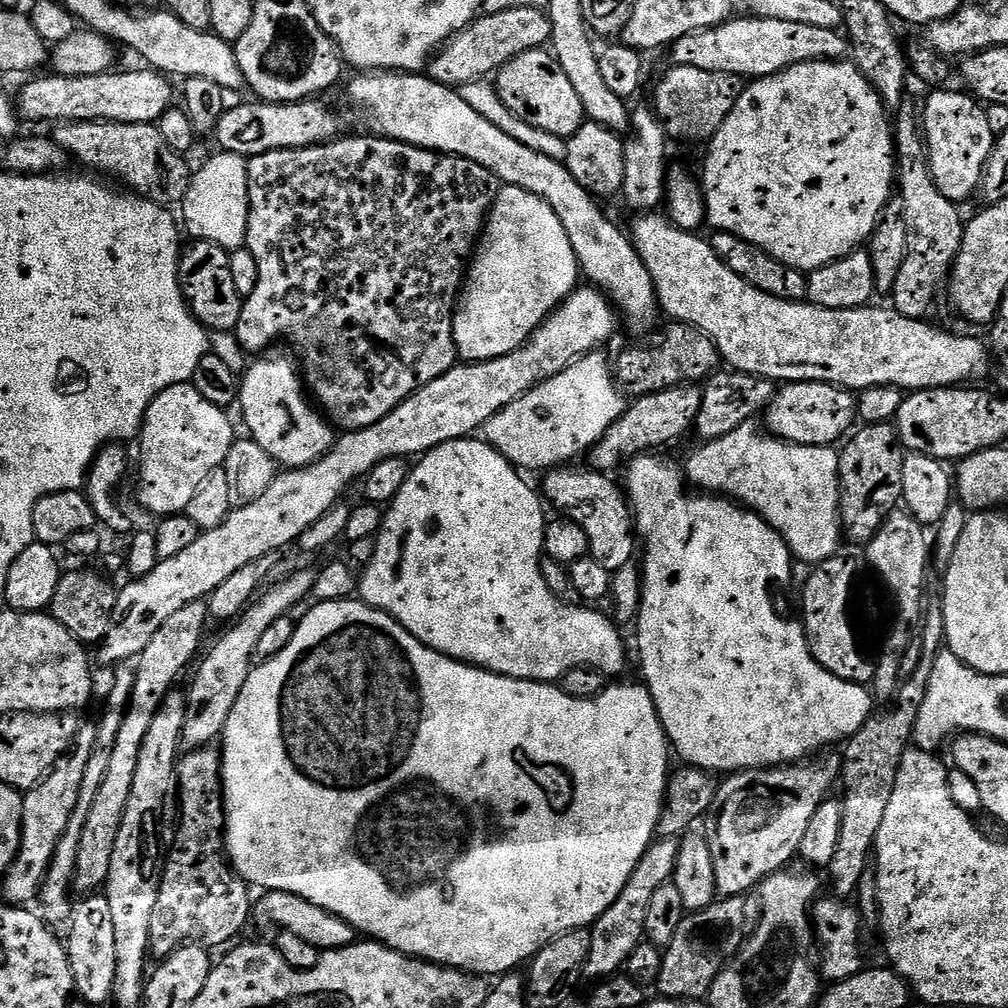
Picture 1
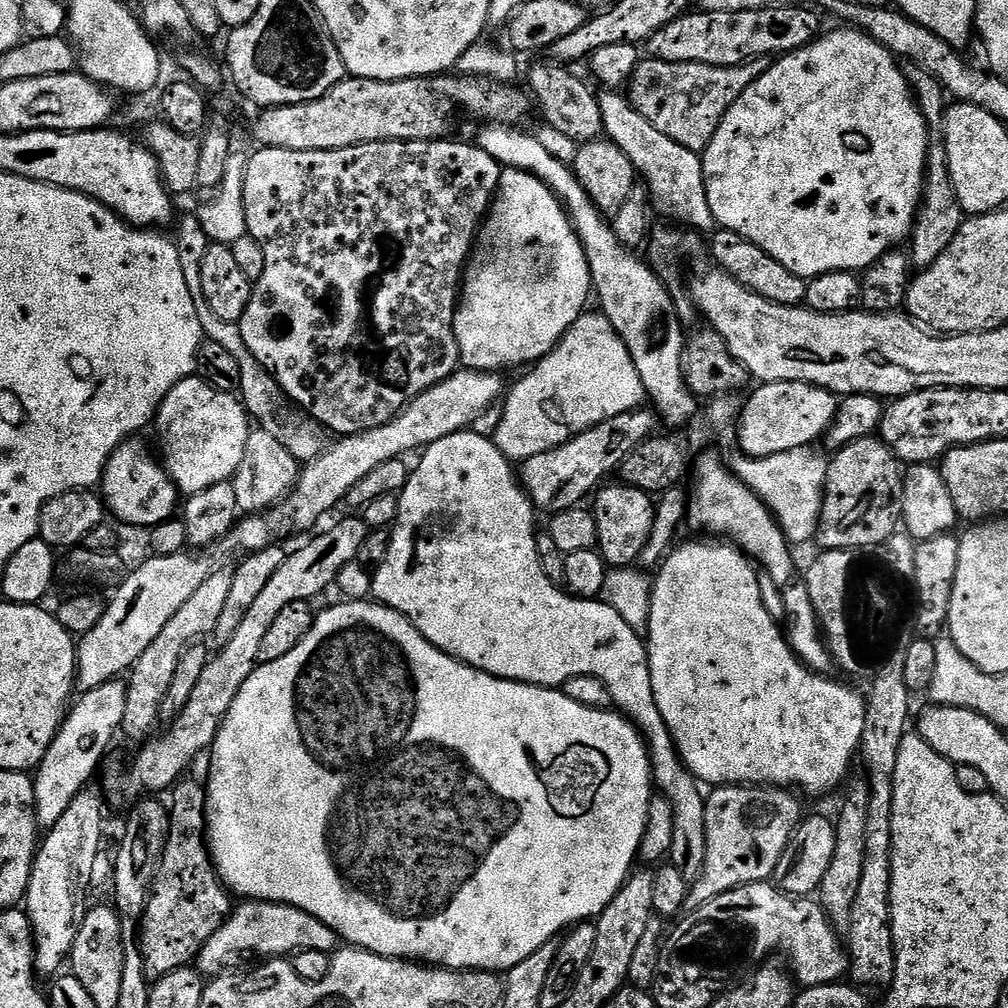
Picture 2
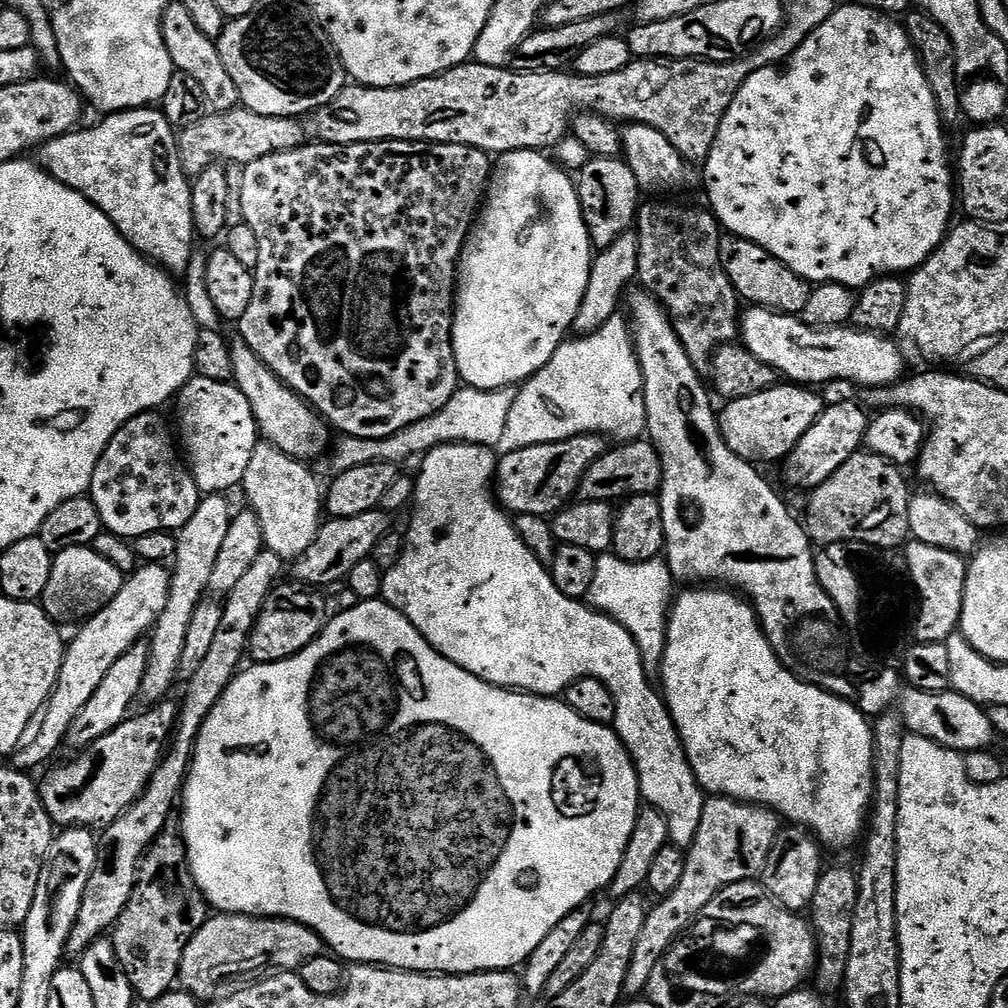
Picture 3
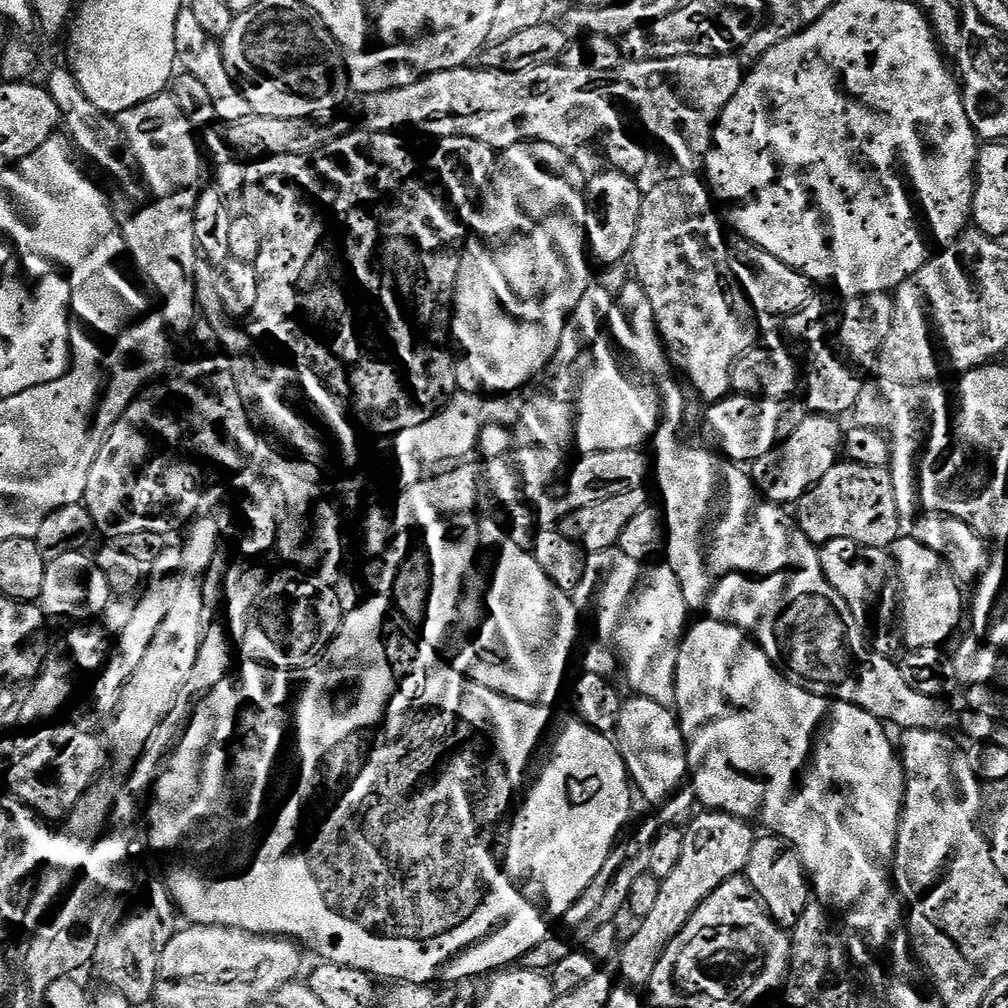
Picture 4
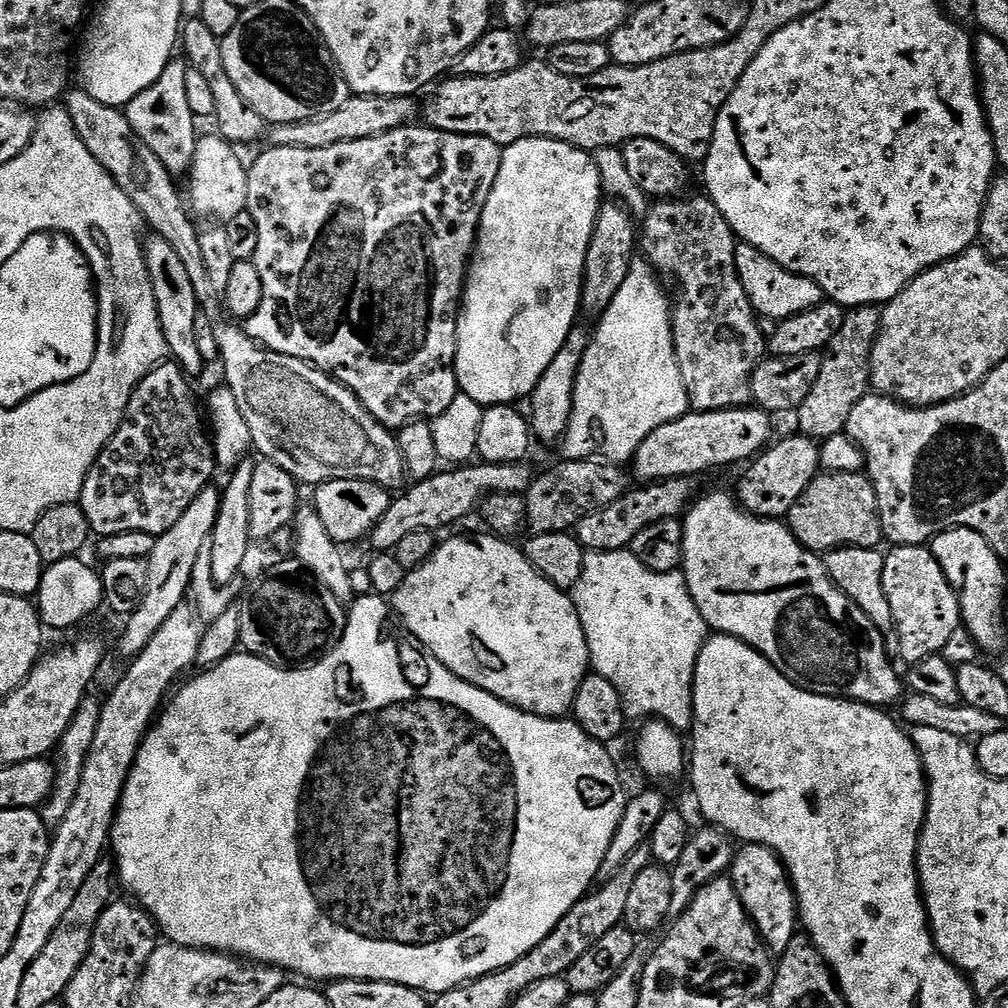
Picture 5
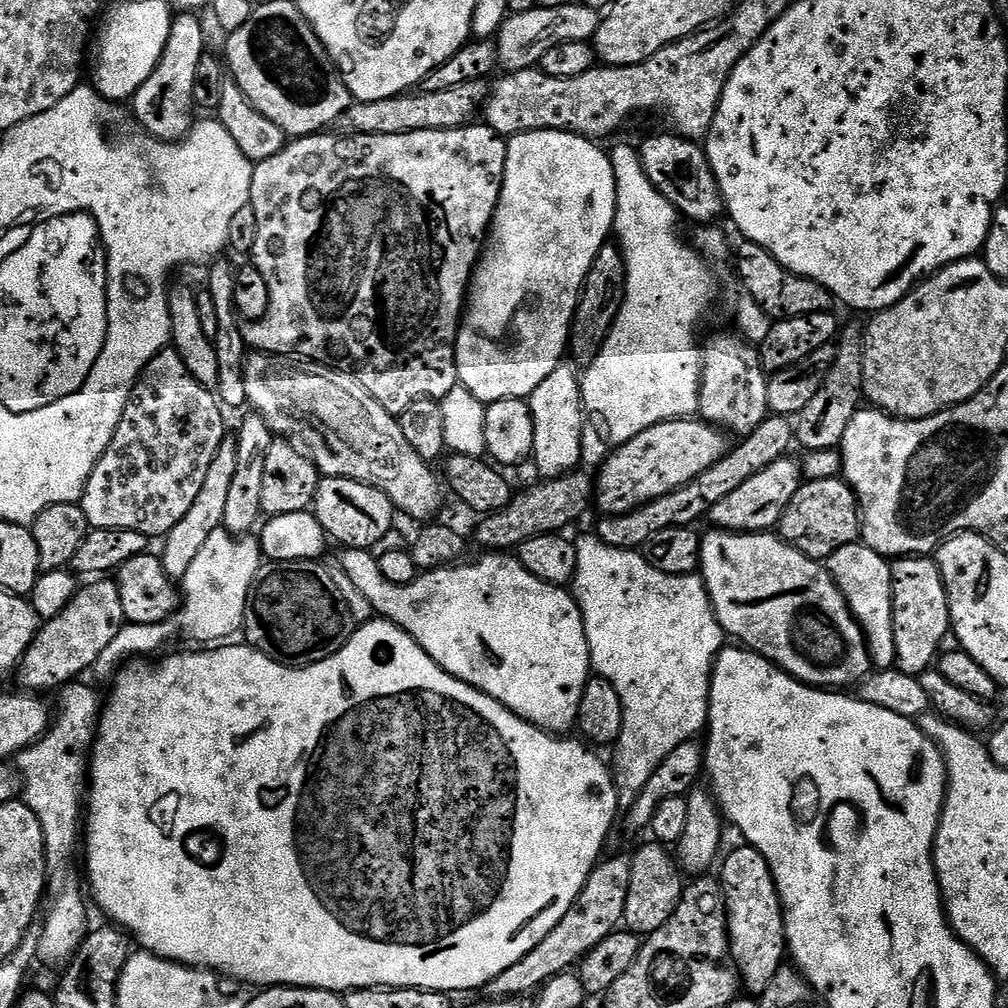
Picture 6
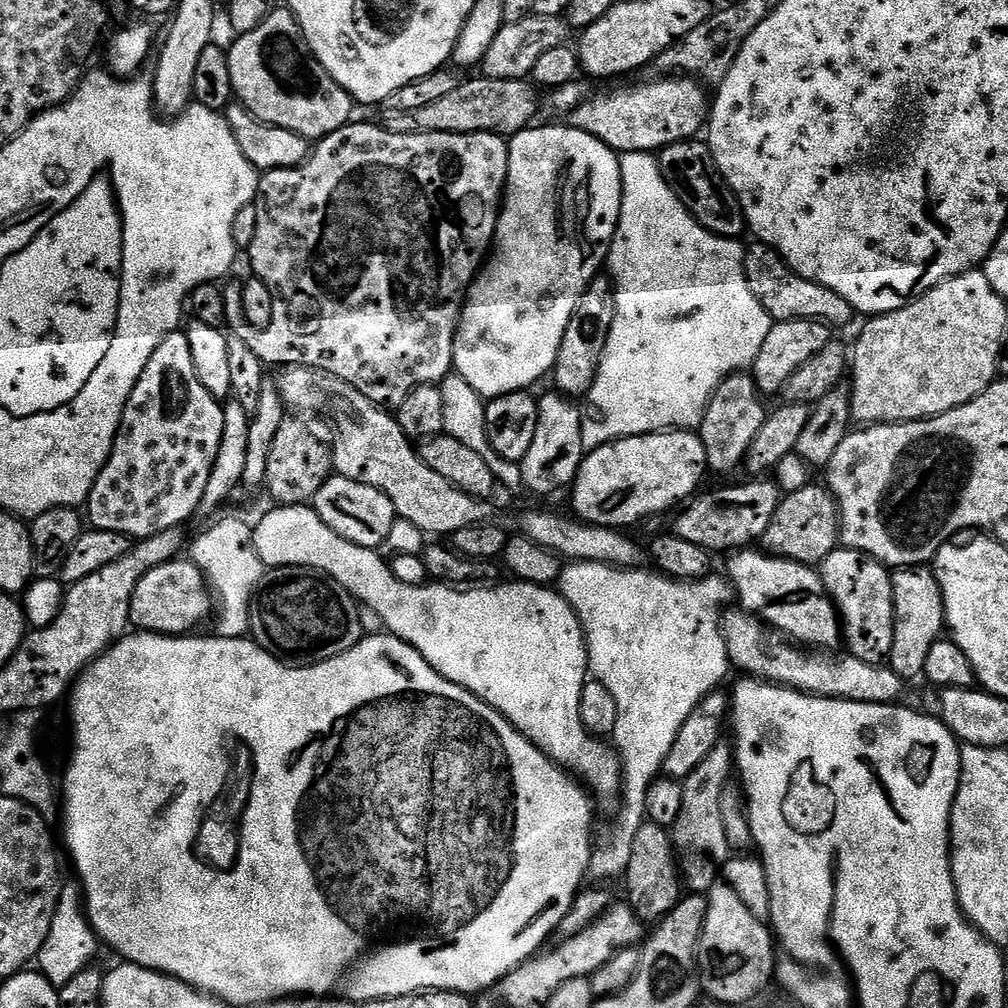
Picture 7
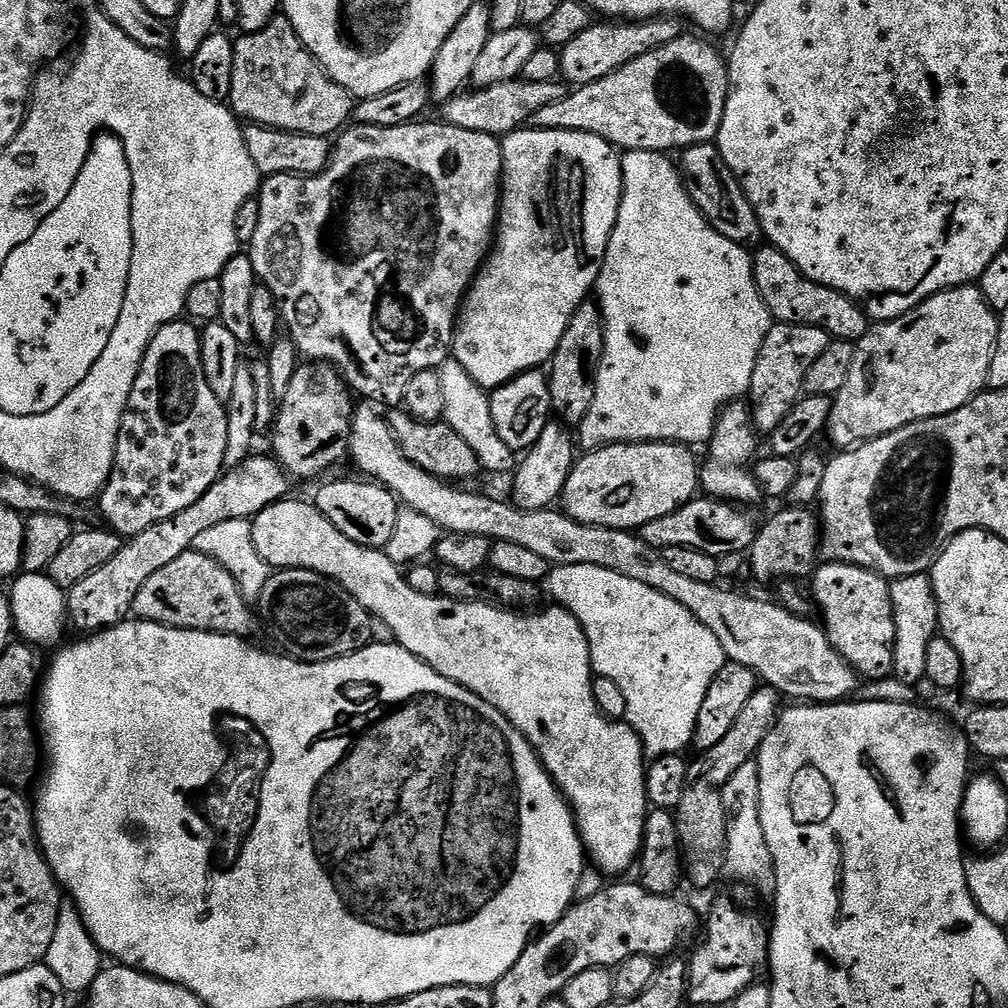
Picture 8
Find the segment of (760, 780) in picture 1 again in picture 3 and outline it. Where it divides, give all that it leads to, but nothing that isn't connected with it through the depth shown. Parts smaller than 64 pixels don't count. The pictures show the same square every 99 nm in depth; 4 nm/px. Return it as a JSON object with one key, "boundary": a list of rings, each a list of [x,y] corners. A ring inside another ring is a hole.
{"boundary":[[[712,796],[705,799],[702,810],[702,822],[698,822],[698,834],[694,834],[694,842],[686,850],[684,861],[686,870],[682,870],[682,882],[670,890],[670,894],[655,901],[648,910],[646,923],[642,926],[642,934],[638,934],[638,943],[634,946],[634,958],[630,958],[630,970],[626,974],[624,996],[636,998],[647,989],[650,974],[654,974],[654,966],[664,953],[695,924],[700,912],[710,906],[710,902],[726,886],[737,884],[743,880],[756,880],[766,866],[776,844],[776,836],[782,831],[781,817],[771,808],[762,804],[745,804],[743,800],[731,800],[728,796]]]}

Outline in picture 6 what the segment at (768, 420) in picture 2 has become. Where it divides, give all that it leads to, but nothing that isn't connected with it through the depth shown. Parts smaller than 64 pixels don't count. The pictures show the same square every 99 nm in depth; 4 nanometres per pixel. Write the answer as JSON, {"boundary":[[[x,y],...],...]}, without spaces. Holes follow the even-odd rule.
{"boundary":[[[699,418],[667,420],[665,424],[655,424],[650,426],[650,430],[642,430],[642,434],[630,438],[630,442],[611,449],[608,459],[599,465],[600,477],[597,475],[594,480],[595,507],[597,509],[600,507],[599,511],[606,516],[626,514],[633,512],[635,508],[641,508],[642,505],[654,498],[662,498],[666,494],[686,486],[694,478],[698,478],[698,474],[702,474],[702,470],[706,470],[714,462],[718,462],[718,458],[722,458],[728,453],[730,444],[723,438],[725,439],[711,424],[706,424]]]}

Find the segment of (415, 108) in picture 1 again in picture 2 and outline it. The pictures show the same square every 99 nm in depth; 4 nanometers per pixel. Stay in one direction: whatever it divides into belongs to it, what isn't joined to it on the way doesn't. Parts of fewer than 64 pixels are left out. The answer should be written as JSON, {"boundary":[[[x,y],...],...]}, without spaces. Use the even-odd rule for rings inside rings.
{"boundary":[[[489,123],[480,132],[478,143],[490,158],[494,158],[500,163],[501,167],[522,169],[532,172],[539,180],[557,197],[564,205],[565,212],[574,226],[579,240],[583,244],[583,250],[586,254],[588,265],[591,270],[593,291],[598,294],[602,306],[602,315],[614,326],[616,332],[626,342],[628,353],[632,356],[634,366],[638,370],[638,378],[642,378],[647,399],[652,400],[651,407],[658,413],[659,419],[672,426],[684,426],[697,419],[698,408],[696,412],[696,403],[698,397],[691,388],[688,387],[688,378],[684,370],[684,350],[686,347],[686,331],[680,325],[680,316],[676,313],[676,306],[663,282],[659,279],[659,273],[648,265],[644,260],[638,260],[635,253],[619,242],[617,235],[612,230],[611,223],[601,215],[593,200],[586,194],[586,190],[578,182],[575,172],[567,164],[559,162],[552,154],[543,149],[542,144],[538,142],[533,133],[526,134],[520,132],[521,129],[503,126],[501,124]]]}

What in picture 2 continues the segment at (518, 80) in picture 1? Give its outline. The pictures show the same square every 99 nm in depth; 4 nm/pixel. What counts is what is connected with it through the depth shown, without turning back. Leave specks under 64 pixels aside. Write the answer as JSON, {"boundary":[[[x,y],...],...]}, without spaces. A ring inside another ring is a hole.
{"boundary":[[[545,62],[536,65],[528,74],[527,89],[553,131],[570,137],[577,143],[588,143],[603,135],[604,126],[598,97],[572,71],[558,64]]]}

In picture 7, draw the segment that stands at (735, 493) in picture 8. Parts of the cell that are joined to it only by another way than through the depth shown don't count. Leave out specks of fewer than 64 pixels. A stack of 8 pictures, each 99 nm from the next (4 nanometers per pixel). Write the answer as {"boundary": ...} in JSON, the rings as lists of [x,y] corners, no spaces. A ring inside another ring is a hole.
{"boundary":[[[748,374],[727,376],[718,386],[708,403],[708,409],[698,429],[702,446],[706,446],[706,458],[709,469],[716,472],[732,472],[743,465],[748,459],[748,451],[758,434],[762,430],[764,419],[769,409],[764,408],[765,397],[758,390],[756,381]]]}

